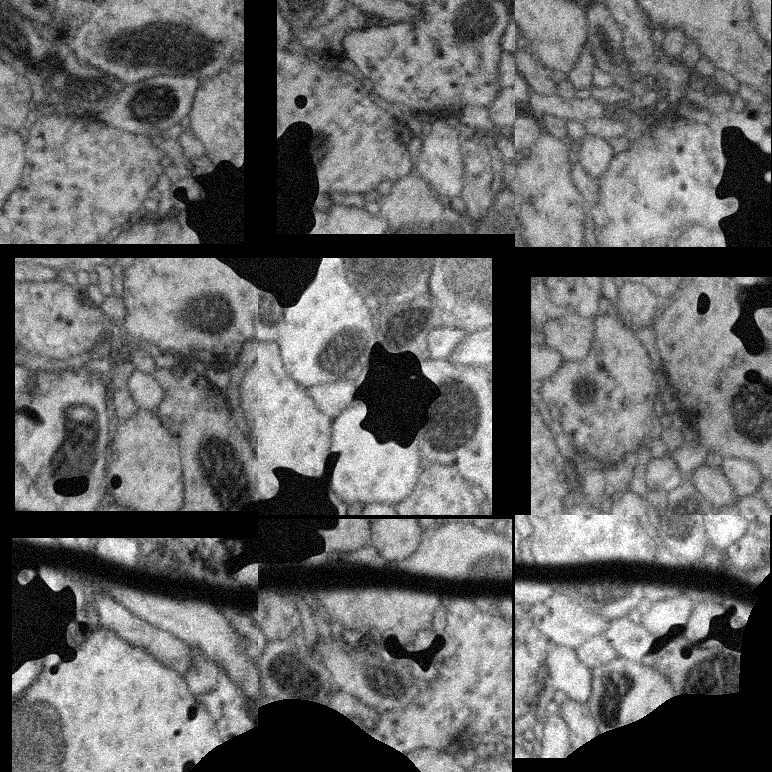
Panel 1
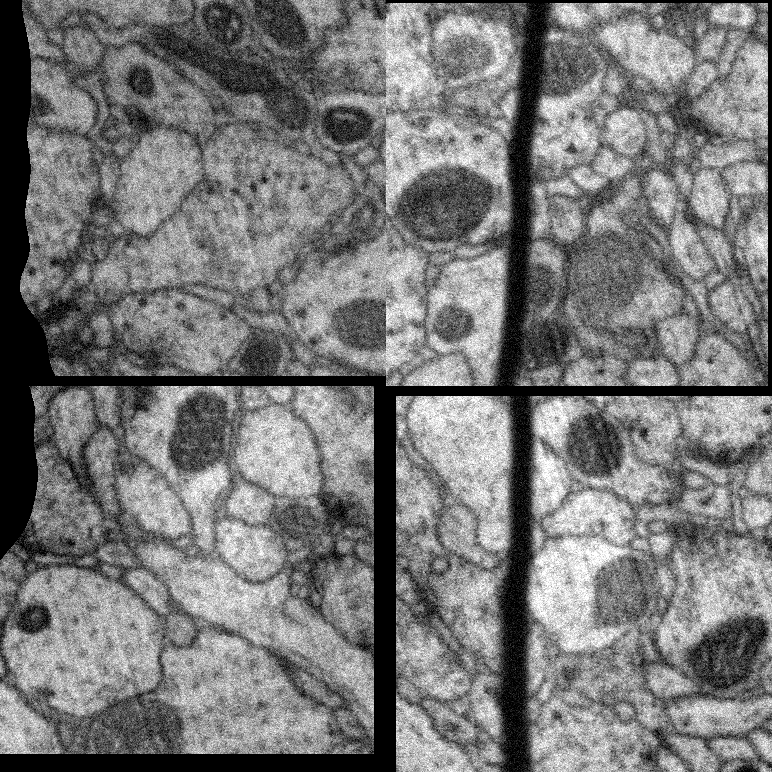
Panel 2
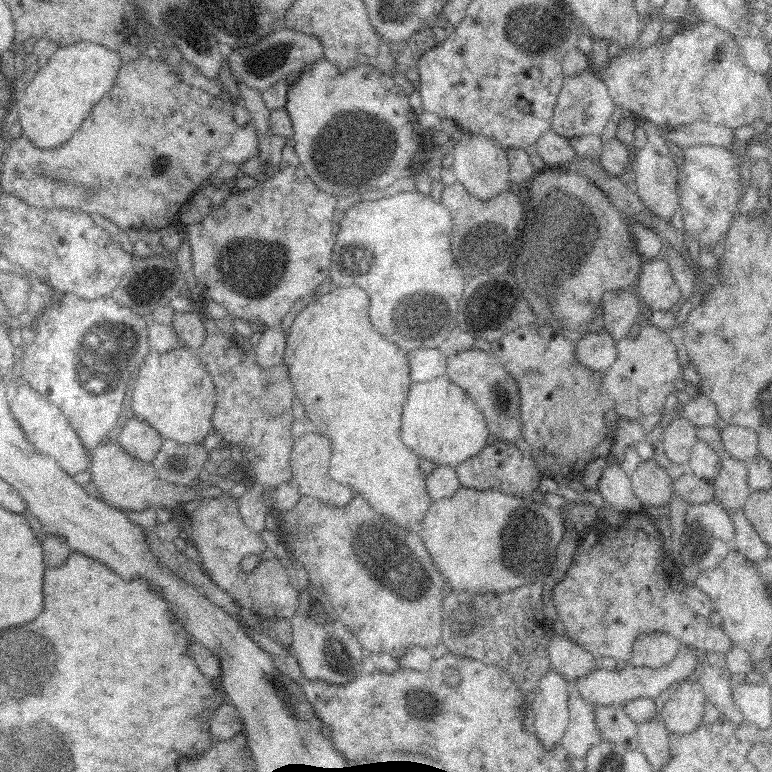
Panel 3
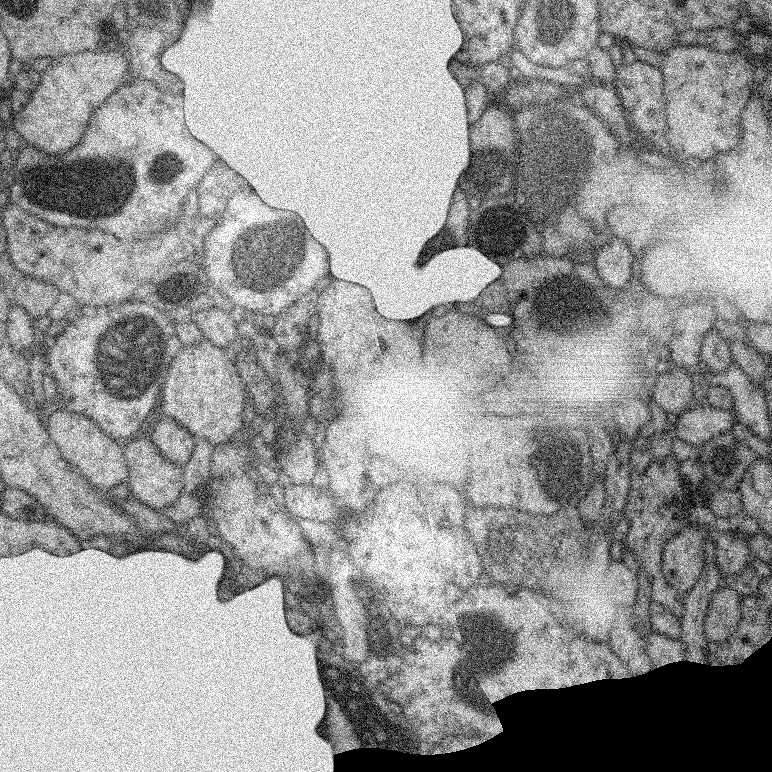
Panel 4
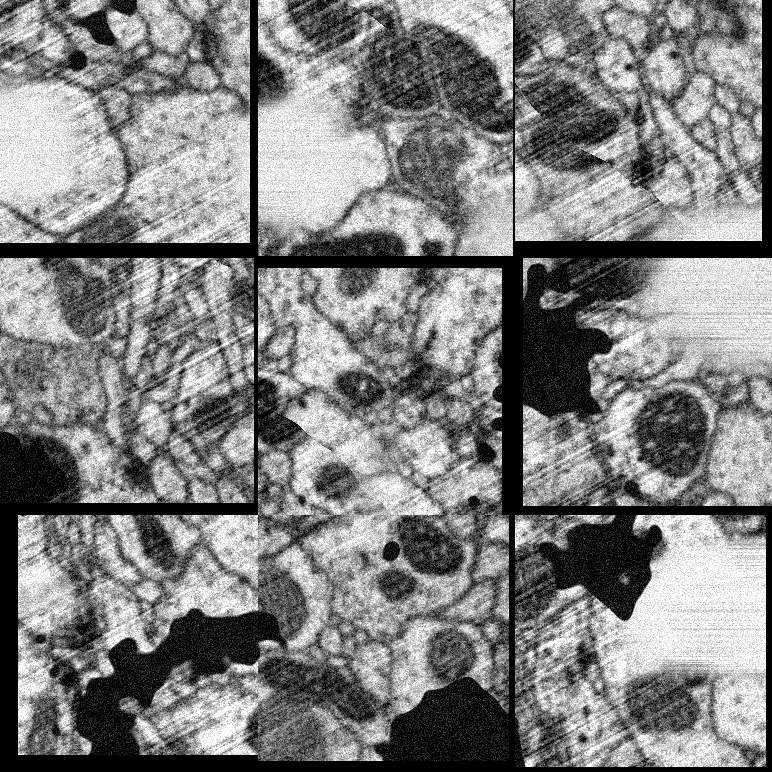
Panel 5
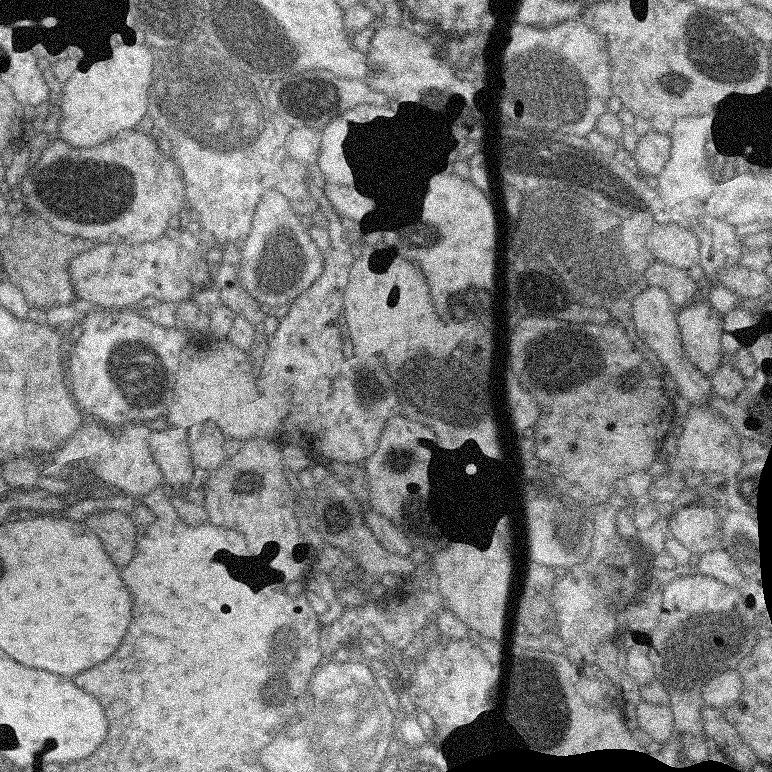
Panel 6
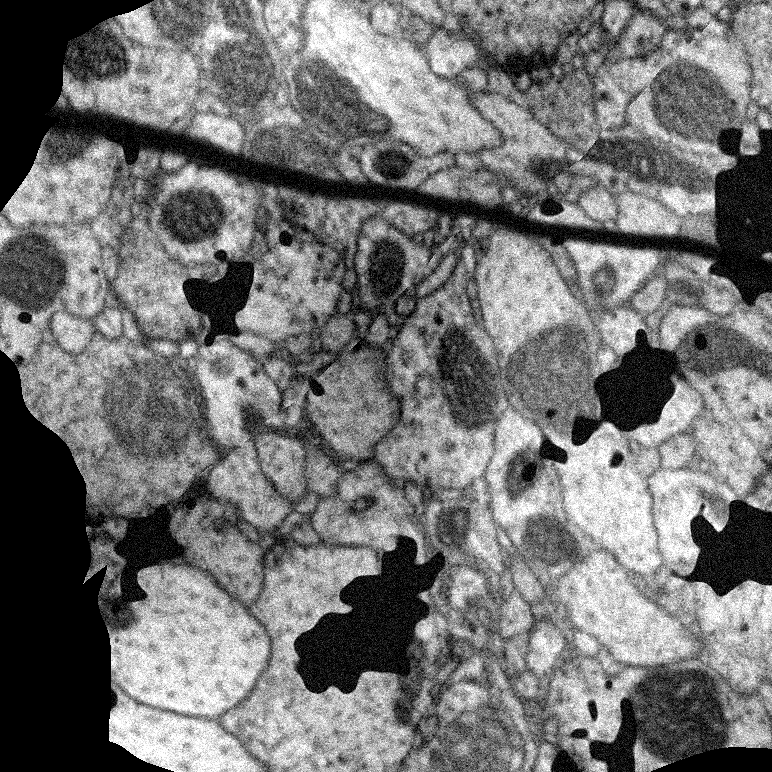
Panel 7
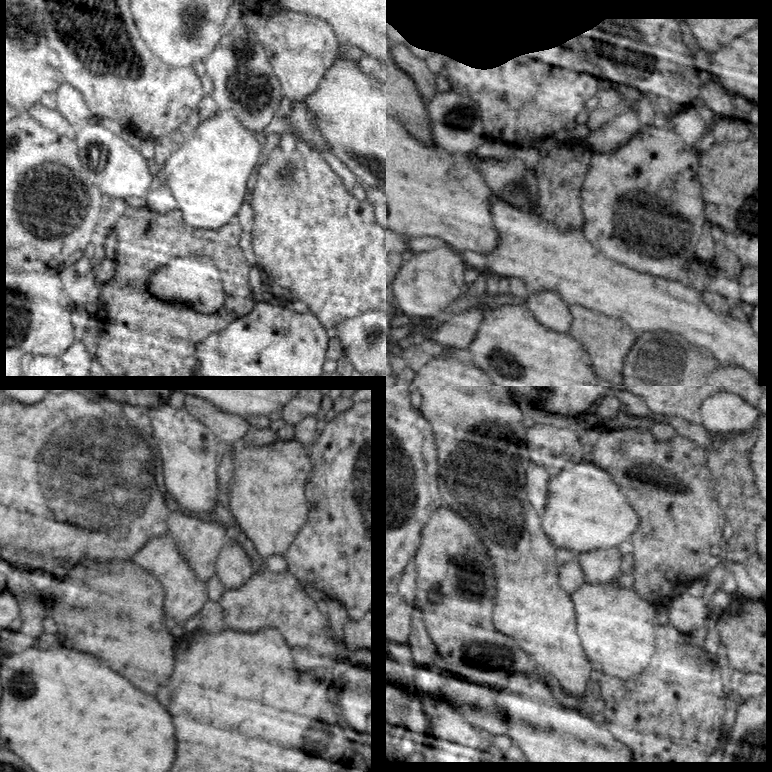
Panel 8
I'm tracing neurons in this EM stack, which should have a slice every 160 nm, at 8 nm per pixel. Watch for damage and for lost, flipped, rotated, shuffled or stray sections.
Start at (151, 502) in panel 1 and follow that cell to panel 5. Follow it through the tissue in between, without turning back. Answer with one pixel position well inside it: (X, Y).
(746, 460)

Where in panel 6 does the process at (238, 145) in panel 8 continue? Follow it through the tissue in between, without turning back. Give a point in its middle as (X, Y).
(109, 92)

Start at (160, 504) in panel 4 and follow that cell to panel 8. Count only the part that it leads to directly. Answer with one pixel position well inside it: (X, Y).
(200, 542)

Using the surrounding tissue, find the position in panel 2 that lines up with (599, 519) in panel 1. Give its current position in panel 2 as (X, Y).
(725, 553)

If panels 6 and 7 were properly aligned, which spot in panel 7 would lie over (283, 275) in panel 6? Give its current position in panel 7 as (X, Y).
(378, 296)

